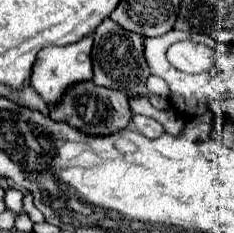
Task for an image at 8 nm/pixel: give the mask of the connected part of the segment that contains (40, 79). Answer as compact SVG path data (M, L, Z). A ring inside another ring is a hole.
M85 36L69 46L47 46L37 54L35 66L31 70L31 86L47 104L55 104L57 96L61 96L61 92L69 88L69 84L75 84L77 80L91 80L91 48L93 36Z

